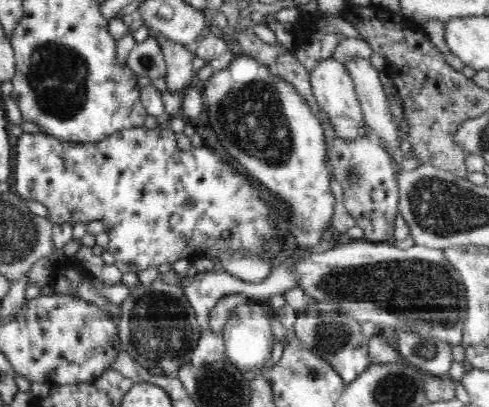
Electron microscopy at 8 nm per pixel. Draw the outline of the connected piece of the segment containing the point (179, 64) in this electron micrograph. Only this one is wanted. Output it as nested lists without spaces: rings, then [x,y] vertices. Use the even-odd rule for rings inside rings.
[[[143,21],[143,25],[148,27],[150,37],[153,37],[158,41],[164,59],[167,65],[167,72],[165,80],[167,83],[168,92],[182,92],[184,87],[188,87],[190,83],[196,80],[196,73],[192,68],[192,59],[194,59],[195,53],[186,49],[184,44],[178,42],[172,42],[172,40],[166,40],[166,36],[154,32],[148,23]]]

